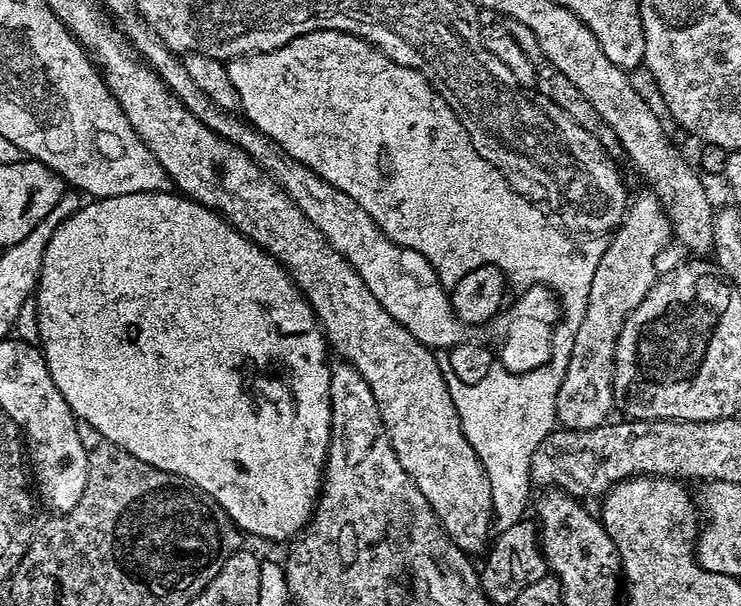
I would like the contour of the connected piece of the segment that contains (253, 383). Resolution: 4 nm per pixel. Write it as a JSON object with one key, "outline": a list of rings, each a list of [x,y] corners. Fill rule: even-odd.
{"outline":[[[159,191],[93,199],[54,230],[45,248],[40,275],[35,281],[35,284],[37,283],[36,328],[40,331],[39,347],[43,351],[49,372],[58,390],[62,392],[72,408],[73,415],[81,421],[84,419],[91,431],[107,434],[110,445],[118,446],[117,449],[129,452],[134,458],[172,468],[170,474],[180,474],[182,478],[190,478],[190,482],[196,482],[201,490],[212,495],[228,512],[232,523],[245,533],[253,532],[254,535],[265,536],[268,540],[286,539],[287,541],[295,537],[311,517],[318,493],[322,488],[322,477],[317,474],[316,468],[312,468],[312,464],[308,464],[308,468],[304,468],[304,464],[296,468],[296,460],[292,460],[292,456],[296,456],[296,452],[292,452],[296,444],[288,444],[288,432],[292,432],[290,409],[280,398],[278,384],[256,377],[249,370],[248,362],[262,358],[260,344],[268,344],[268,336],[276,320],[285,318],[317,320],[316,315],[312,312],[232,312],[234,307],[232,300],[238,298],[232,289],[234,282],[230,270],[232,263],[229,262],[225,251],[248,249],[248,239],[236,231],[219,211],[206,207],[199,200],[177,194],[175,191],[172,191],[173,193]],[[284,452],[288,452],[288,460],[292,460],[292,464],[284,464],[284,460],[276,460],[276,456],[284,456]]]}

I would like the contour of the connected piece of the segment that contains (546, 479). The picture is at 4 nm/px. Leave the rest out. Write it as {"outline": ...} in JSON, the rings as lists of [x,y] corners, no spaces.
{"outline":[[[636,419],[633,424],[605,422],[581,432],[553,430],[530,458],[529,481],[535,487],[559,490],[573,498],[600,498],[622,480],[637,474],[660,474],[663,468],[669,477],[684,482],[700,480],[696,472],[704,472],[704,468],[696,468],[700,464],[696,460],[696,436],[700,436],[696,421]]]}

